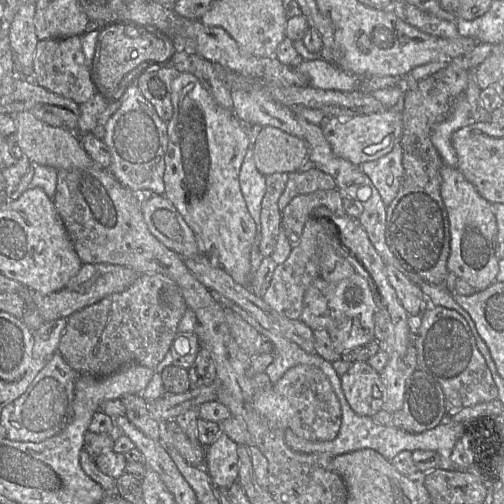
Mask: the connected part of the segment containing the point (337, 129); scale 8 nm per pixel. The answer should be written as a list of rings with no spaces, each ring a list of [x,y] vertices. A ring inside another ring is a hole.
[[[386,109],[367,115],[331,117],[327,118],[321,127],[333,153],[360,166],[364,162],[379,159],[392,151],[395,144],[400,141],[403,115],[400,110]]]

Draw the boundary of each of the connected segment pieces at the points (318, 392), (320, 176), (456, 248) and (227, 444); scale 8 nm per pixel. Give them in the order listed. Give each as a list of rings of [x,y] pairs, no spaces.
[[[296,365],[288,369],[270,388],[260,391],[252,398],[257,413],[263,416],[270,427],[279,430],[290,429],[295,435],[313,442],[333,440],[341,425],[341,407],[339,400],[322,370],[310,365]]]
[[[316,167],[303,173],[298,171],[288,173],[286,187],[278,200],[278,208],[282,212],[288,203],[298,195],[336,188],[334,178]]]
[[[444,165],[441,169],[441,196],[450,222],[449,272],[464,279],[477,291],[496,281],[499,273],[498,226],[491,203],[484,199],[458,168]]]
[[[220,433],[212,444],[204,448],[203,469],[212,483],[221,490],[236,482],[236,445],[225,434]]]

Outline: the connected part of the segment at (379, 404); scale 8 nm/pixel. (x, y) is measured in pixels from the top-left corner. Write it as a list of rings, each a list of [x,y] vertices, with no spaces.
[[[353,362],[340,381],[345,398],[356,414],[372,417],[383,408],[385,386],[379,373],[367,362]]]

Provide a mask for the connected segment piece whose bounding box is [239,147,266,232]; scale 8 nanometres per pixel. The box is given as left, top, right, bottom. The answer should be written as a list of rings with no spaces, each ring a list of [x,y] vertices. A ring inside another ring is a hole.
[[[248,148],[239,171],[239,185],[247,210],[260,232],[261,202],[265,195],[265,176],[256,168],[253,159],[253,149]]]

